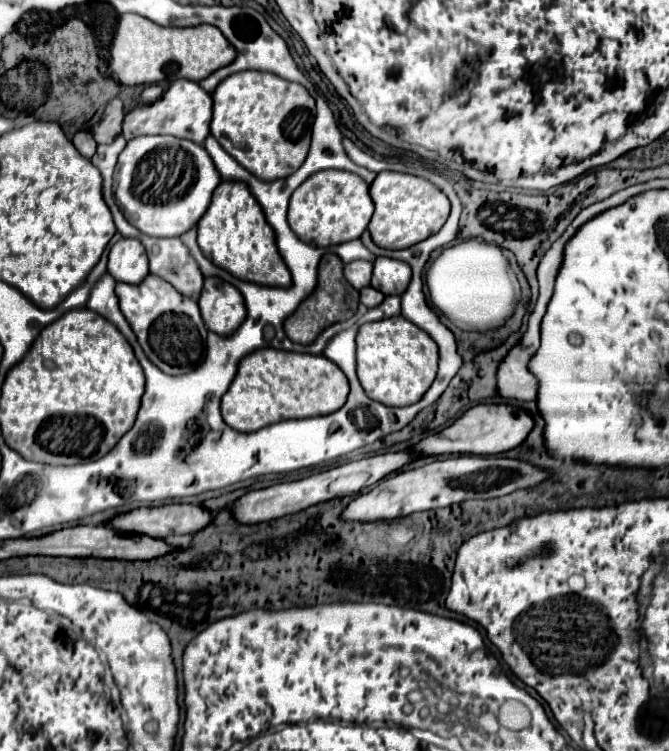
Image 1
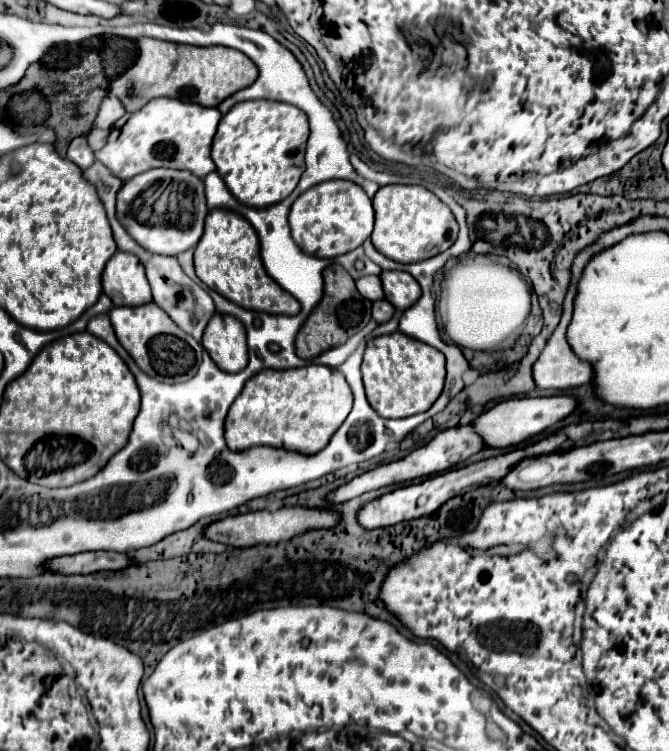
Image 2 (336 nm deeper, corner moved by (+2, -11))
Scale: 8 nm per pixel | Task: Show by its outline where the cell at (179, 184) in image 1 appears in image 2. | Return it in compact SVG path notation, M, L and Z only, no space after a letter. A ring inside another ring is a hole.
M152 169L126 181L118 191L118 221L132 235L132 239L150 253L178 255L190 247L196 247L204 231L206 213L204 183L190 171Z

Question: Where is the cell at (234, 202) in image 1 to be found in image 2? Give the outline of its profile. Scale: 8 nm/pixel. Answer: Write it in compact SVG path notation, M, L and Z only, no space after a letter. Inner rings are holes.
M224 209L208 213L204 235L194 253L194 265L202 283L244 309L270 315L296 315L300 311L300 303L266 273L260 259L258 235L252 225L236 213Z

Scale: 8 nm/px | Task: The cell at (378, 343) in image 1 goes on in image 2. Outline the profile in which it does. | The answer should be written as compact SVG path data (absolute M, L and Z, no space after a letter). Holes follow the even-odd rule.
M400 331L370 339L362 361L364 389L370 407L386 419L404 419L430 409L444 387L444 365L446 361L442 351L418 339L412 339Z

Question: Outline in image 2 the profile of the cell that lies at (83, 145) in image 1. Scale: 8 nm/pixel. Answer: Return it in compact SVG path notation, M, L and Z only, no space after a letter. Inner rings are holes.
M84 135L72 139L72 143L70 143L70 147L68 147L68 159L70 159L72 163L76 163L80 169L88 169L88 167L96 161L96 159L94 159L94 153L92 153L92 149L88 147Z

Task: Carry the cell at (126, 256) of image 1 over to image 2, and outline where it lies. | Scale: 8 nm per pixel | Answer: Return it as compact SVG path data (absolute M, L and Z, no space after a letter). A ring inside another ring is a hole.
M114 253L104 269L102 287L114 305L136 307L152 301L150 283L144 275L144 265L132 253Z

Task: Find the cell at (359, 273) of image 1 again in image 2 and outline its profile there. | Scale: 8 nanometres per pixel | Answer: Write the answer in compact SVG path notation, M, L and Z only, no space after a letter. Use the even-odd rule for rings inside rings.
M364 275L356 281L356 287L360 291L360 295L364 295L370 301L378 301L384 299L384 291L382 291L382 281L376 275Z

